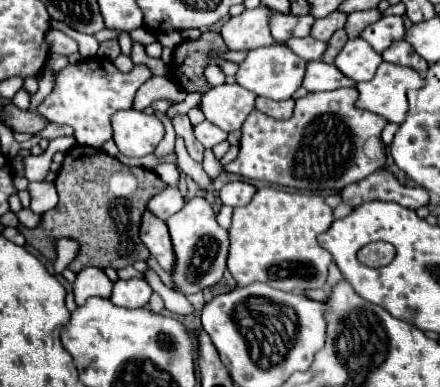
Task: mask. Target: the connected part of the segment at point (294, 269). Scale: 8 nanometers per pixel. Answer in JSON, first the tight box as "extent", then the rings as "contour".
{"extent":[228,187,334,291],"contour":[[[274,187],[258,189],[252,201],[246,207],[234,209],[232,227],[230,227],[230,253],[228,253],[228,271],[236,279],[238,285],[248,285],[254,281],[262,281],[280,291],[308,291],[320,289],[326,285],[330,255],[318,245],[316,237],[326,233],[330,223],[334,221],[332,209],[324,203],[322,195],[316,193],[286,193]]]}

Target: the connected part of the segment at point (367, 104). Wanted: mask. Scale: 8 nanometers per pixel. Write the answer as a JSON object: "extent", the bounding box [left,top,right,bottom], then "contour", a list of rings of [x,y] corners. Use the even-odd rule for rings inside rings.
{"extent":[356,63,424,123],"contour":[[[380,63],[376,75],[370,81],[358,83],[356,107],[380,115],[388,123],[402,123],[408,111],[406,91],[424,85],[424,75],[414,73],[400,65]]]}

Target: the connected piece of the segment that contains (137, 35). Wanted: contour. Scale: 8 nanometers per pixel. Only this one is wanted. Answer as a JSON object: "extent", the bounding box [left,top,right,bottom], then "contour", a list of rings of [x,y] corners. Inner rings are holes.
{"extent":[130,27,157,46],"contour":[[[139,27],[138,29],[131,31],[130,37],[133,41],[139,42],[144,46],[147,46],[150,43],[157,41],[156,33],[152,33],[144,27]]]}

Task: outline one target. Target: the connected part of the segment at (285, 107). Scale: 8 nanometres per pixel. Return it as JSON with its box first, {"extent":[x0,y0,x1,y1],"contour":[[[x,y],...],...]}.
{"extent":[256,97,294,119],"contour":[[[256,97],[256,109],[274,117],[274,119],[288,119],[294,109],[294,99],[286,101],[270,101],[264,97]]]}

